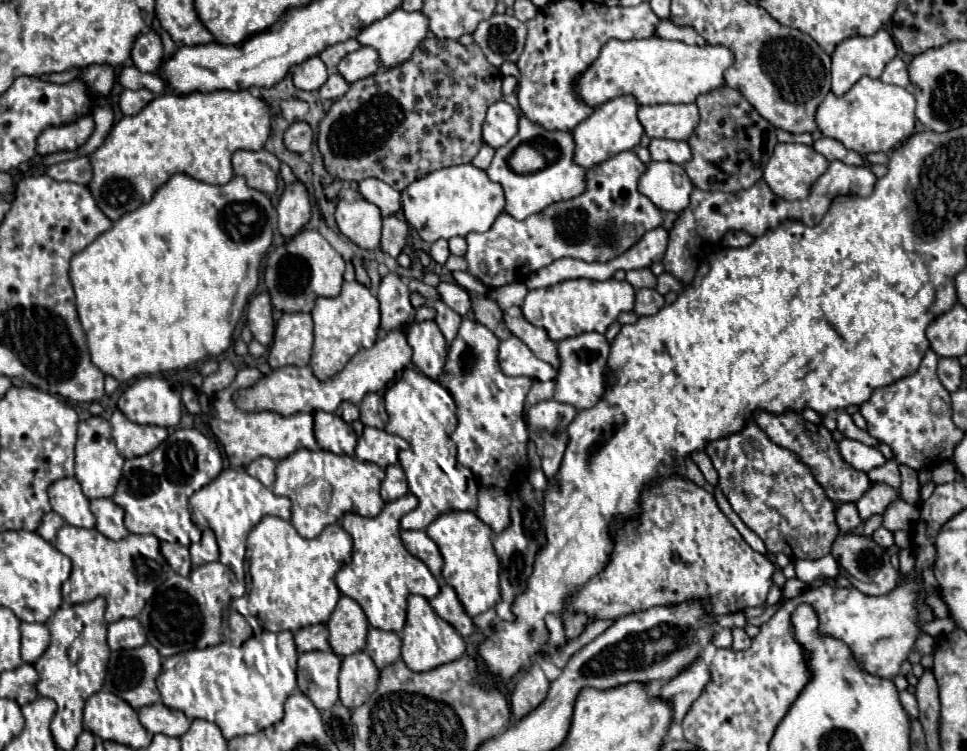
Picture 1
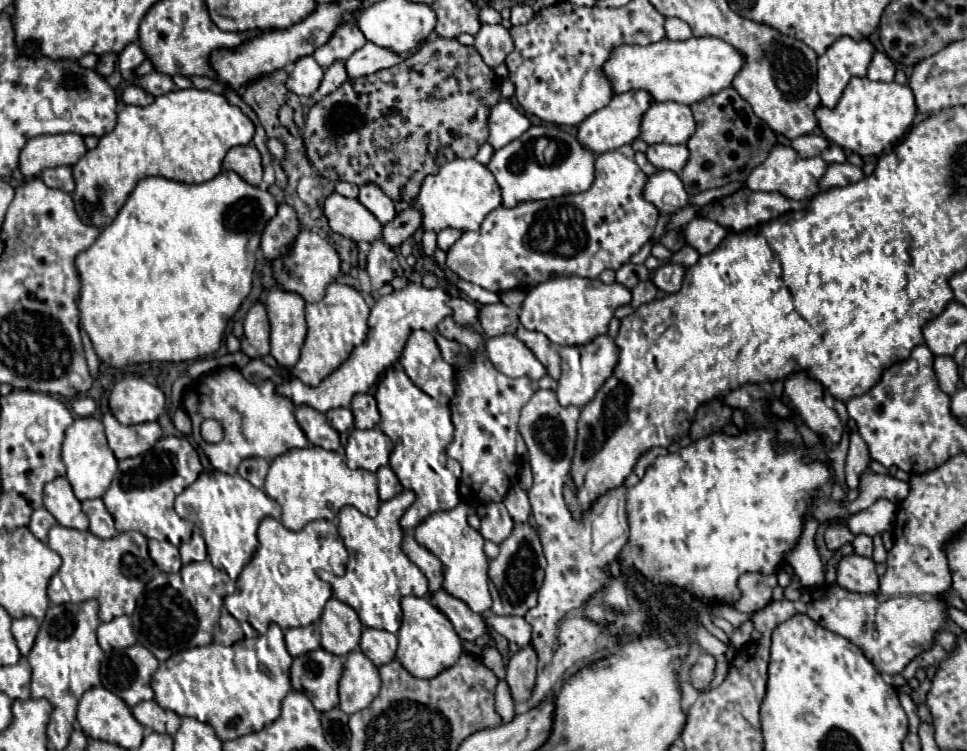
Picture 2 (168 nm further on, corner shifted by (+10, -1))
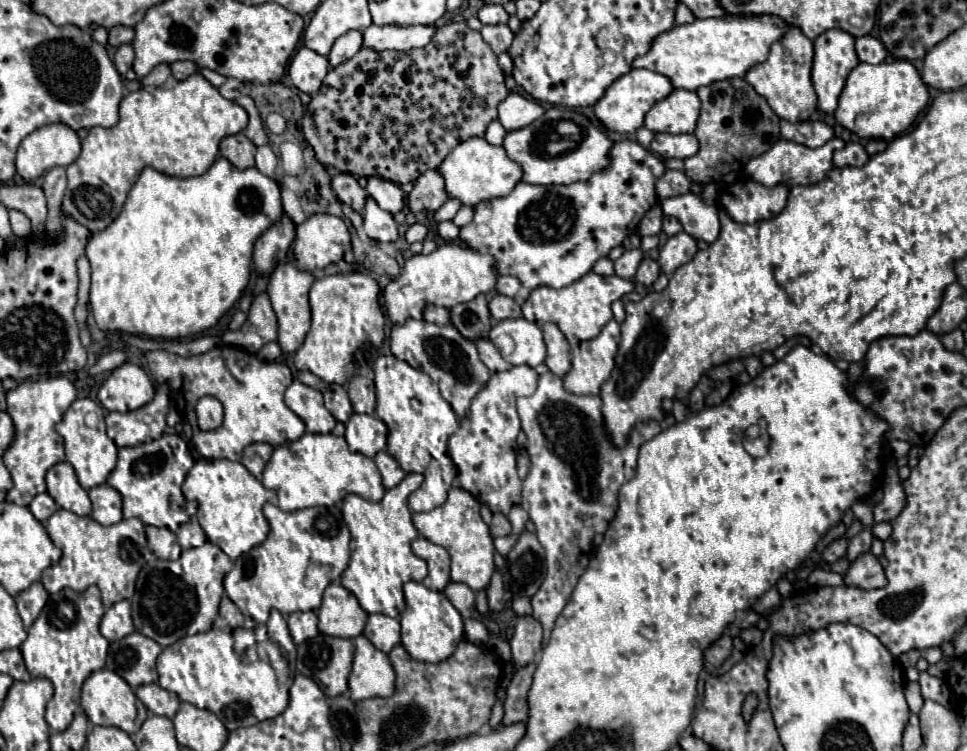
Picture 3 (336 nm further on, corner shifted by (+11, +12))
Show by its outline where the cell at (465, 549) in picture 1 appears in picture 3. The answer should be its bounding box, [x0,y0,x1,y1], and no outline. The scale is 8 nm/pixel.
[413,488,495,592]

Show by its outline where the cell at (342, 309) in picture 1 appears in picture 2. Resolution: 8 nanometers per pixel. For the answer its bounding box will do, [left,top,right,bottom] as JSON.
[292,281,370,385]

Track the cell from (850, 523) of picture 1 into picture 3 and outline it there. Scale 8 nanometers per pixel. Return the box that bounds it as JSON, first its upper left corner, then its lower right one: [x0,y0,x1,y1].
[823,538,847,564]

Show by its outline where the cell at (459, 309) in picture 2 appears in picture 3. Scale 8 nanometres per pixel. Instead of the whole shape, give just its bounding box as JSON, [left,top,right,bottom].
[451,296,491,340]

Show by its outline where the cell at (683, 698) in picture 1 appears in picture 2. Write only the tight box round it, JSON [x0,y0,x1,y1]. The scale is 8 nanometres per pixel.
[690,653,716,691]

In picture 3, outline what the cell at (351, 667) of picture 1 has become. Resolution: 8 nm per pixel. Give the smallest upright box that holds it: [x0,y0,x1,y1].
[349,636,395,702]

